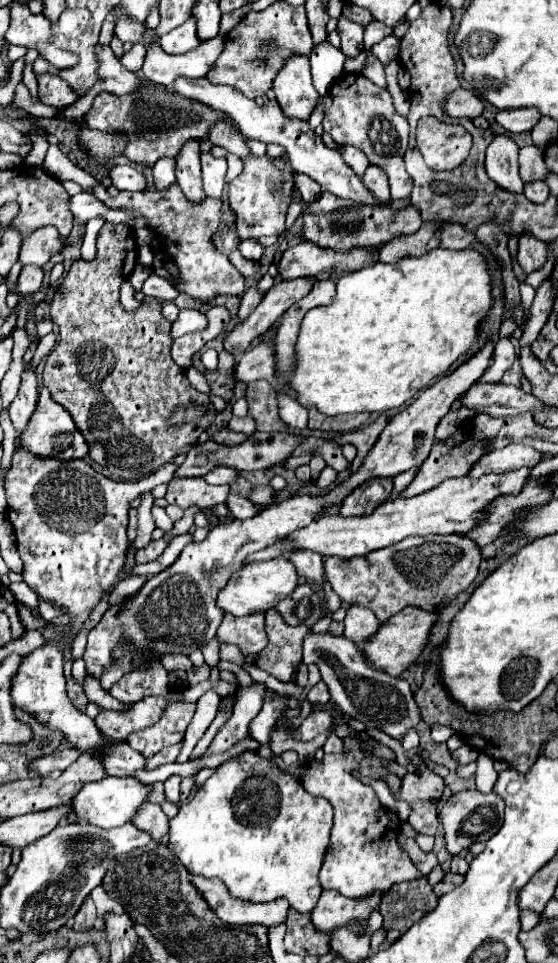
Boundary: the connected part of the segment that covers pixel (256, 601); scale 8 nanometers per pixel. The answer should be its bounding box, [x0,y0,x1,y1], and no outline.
[216,556,298,616]

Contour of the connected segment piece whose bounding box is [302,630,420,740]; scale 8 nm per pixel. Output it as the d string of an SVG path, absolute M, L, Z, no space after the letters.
M310 630L310 634L304 638L302 660L306 664L318 666L322 680L326 682L332 696L332 702L336 702L344 714L354 716L366 726L378 728L396 740L402 740L406 730L418 726L420 710L414 702L410 684L406 680L392 678L380 670L374 670L368 662L364 662L364 654L360 652L360 648L346 636L334 636L330 632L318 634Z

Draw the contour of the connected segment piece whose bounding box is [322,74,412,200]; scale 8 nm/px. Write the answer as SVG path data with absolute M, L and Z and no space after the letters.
M348 74L334 82L326 94L326 112L324 112L324 132L332 136L336 144L350 144L360 148L370 164L380 166L390 178L392 200L410 198L412 178L404 168L404 152L408 144L408 122L394 110L392 96L388 90L372 84L366 76Z

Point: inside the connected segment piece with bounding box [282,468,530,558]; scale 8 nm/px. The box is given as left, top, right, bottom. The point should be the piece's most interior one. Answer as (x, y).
(457, 504)

